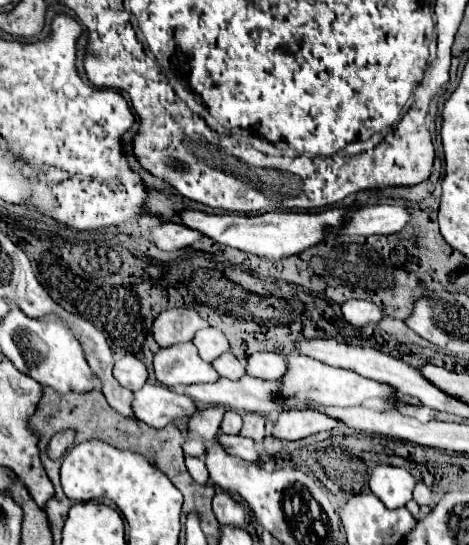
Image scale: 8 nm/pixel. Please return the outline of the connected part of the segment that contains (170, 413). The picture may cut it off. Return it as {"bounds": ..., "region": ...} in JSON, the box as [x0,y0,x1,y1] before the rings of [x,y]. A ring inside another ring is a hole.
{"bounds":[132,383,198,429],"region":[[[146,383],[140,391],[134,393],[132,405],[136,419],[156,429],[166,427],[174,419],[192,417],[198,411],[196,403],[186,395],[178,395],[168,387],[150,385],[150,383]]]}

